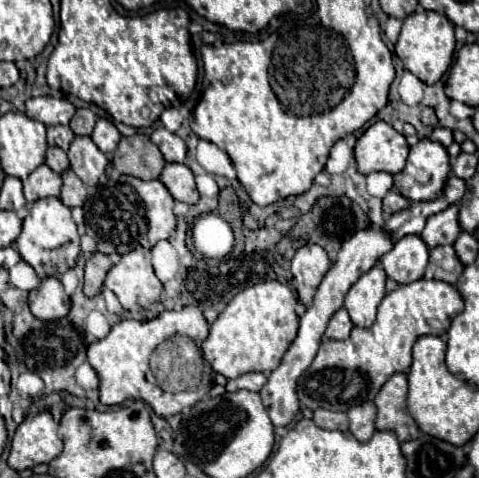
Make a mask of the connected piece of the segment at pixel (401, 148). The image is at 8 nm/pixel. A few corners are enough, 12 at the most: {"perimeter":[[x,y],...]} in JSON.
{"perimeter":[[383,120],[355,142],[361,174],[405,168],[409,144]]}

